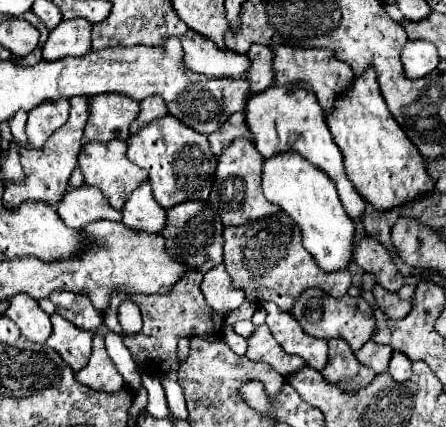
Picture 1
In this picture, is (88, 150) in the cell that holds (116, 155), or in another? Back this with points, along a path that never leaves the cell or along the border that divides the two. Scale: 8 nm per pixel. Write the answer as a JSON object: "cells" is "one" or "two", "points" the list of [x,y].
{"cells":"one","points":[[114,158],[96,156]]}

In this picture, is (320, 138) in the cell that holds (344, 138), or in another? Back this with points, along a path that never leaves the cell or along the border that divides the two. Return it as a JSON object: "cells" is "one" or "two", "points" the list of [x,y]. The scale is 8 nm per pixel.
{"cells":"two","points":[[327,114],[327,124],[330,133],[334,138],[334,143],[338,145],[342,152],[344,171],[352,185],[356,188],[356,191],[358,191]]}

